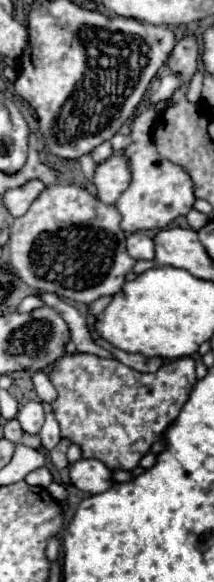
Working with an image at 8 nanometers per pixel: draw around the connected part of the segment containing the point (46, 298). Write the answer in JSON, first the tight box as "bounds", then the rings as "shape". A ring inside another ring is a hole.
{"bounds":[38,293,112,357],"shape":[[[38,293],[38,297],[44,303],[48,303],[50,307],[54,307],[66,319],[66,323],[71,331],[71,340],[76,345],[77,352],[94,353],[94,355],[100,355],[100,357],[112,357],[104,347],[100,347],[100,345],[94,343],[94,339],[90,335],[90,329],[88,329],[88,323],[78,313],[76,307],[72,307],[68,301],[64,303],[64,299],[60,299],[54,293]]]}

